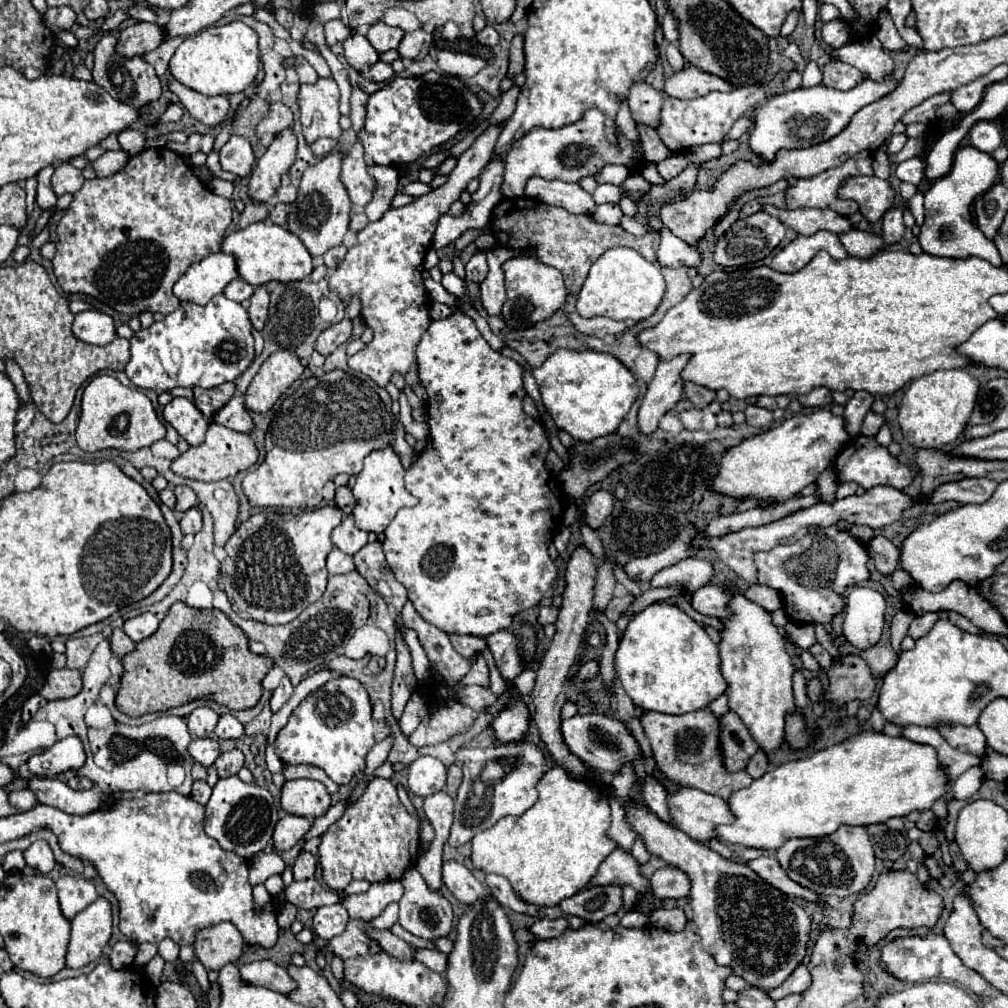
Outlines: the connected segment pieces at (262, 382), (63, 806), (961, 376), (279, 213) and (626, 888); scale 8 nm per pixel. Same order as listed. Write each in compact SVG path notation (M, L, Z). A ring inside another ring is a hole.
M287 349L269 355L245 391L245 409L251 413L267 413L285 389L301 377L303 369L299 357Z
M31 777L27 779L27 789L31 789L39 803L57 807L71 815L85 815L99 807L103 807L103 801L111 795L103 795L95 789L89 791L75 791L65 781L57 777Z
M945 369L931 375L913 379L899 405L899 427L905 431L905 439L913 447L945 447L953 443L965 429L975 399L979 393L979 381L963 369Z
M277 203L277 205L269 211L269 221L277 223L277 225L285 225L285 221L287 221L287 211L285 211L285 205L283 205L283 203Z
M624 885L622 887L623 890L623 907L626 911L633 910L637 903L638 903L638 898L637 892L631 885Z

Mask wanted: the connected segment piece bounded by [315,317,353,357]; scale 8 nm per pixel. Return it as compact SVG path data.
M345 317L343 321L339 321L339 323L335 323L335 325L331 325L331 327L327 327L321 335L319 335L319 339L317 339L317 351L321 353L321 355L331 355L341 343L345 343L349 337L351 337L351 321Z

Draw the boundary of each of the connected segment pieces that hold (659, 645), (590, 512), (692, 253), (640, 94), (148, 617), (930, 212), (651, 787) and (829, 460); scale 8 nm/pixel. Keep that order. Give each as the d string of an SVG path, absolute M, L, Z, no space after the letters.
M653 603L645 607L641 613L633 615L615 653L615 671L625 693L643 711L683 715L707 707L713 699L717 699L727 689L727 681L723 679L719 667L717 645L709 639L705 629L699 623L695 623L681 607L669 603Z
M595 491L585 505L585 523L591 529L599 529L607 519L607 515L611 515L613 503L615 499L609 491Z
M651 217L649 225L661 231L661 245L657 249L657 263L661 263L665 267L699 267L701 265L699 245L689 245L687 241L679 239L667 227L663 227L657 217Z
M635 83L627 97L631 115L637 123L649 125L653 129L659 127L659 113L663 105L663 93L655 91L647 83Z
M143 613L143 615L137 615L133 619L127 619L125 625L123 625L123 631L135 641L143 641L145 637L153 635L159 627L159 619L153 615L153 613Z
M971 145L957 149L951 171L945 177L937 179L925 193L925 223L921 225L919 233L919 243L925 253L951 259L979 257L995 267L1005 267L995 243L981 233L971 217L973 199L993 185L997 169L997 161L989 153L983 153Z
M647 773L647 777L643 779L643 789L641 791L643 791L645 805L653 813L657 813L663 821L669 821L669 811L667 811L667 805L665 805L665 793L667 793L667 789L661 785L661 781Z
M817 409L813 413L793 415L765 433L743 439L739 445L729 447L719 461L719 471L713 479L711 489L715 493L733 499L755 499L763 505L769 497L775 499L773 505L785 503L795 493L799 493L809 483L815 483L823 469L831 467L841 445L849 441L843 417L833 415L827 409Z

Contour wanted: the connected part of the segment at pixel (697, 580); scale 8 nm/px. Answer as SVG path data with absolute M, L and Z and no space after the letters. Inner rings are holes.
M689 557L685 561L679 561L671 567L661 569L653 579L651 587L671 587L671 585L683 585L687 589L687 595L693 595L699 587L707 585L707 573L705 563L697 557Z

